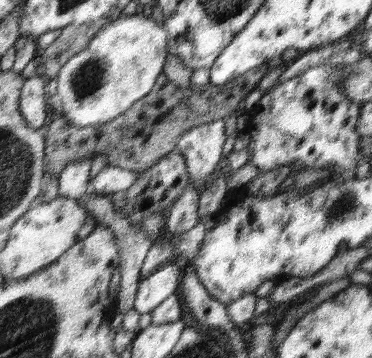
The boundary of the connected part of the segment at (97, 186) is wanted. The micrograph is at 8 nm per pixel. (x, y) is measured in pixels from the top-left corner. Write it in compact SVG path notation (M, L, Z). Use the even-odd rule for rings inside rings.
M105 166L95 177L90 178L89 188L93 193L111 195L130 188L138 180L140 172L131 171L119 166Z

